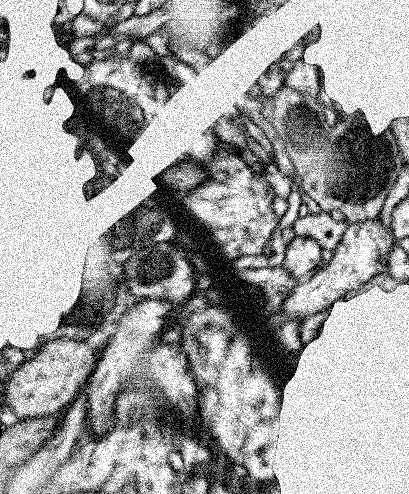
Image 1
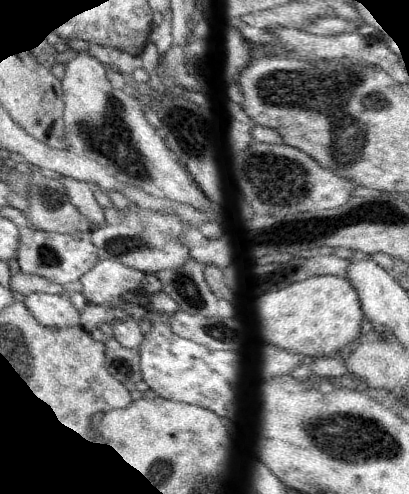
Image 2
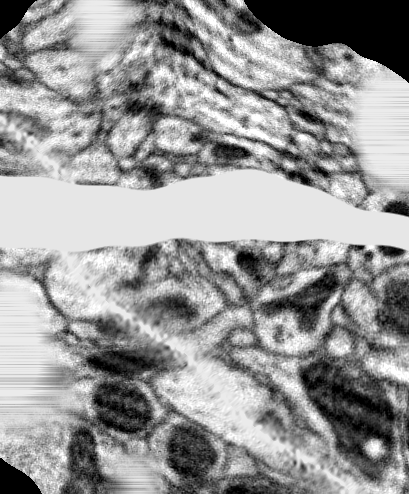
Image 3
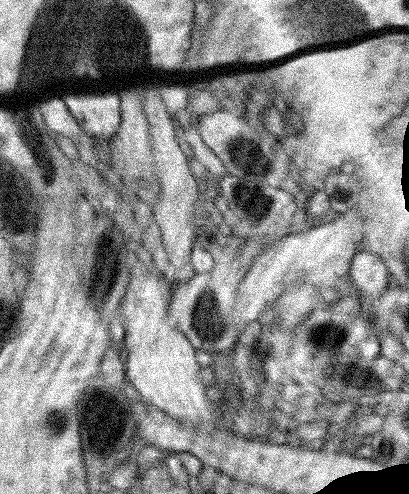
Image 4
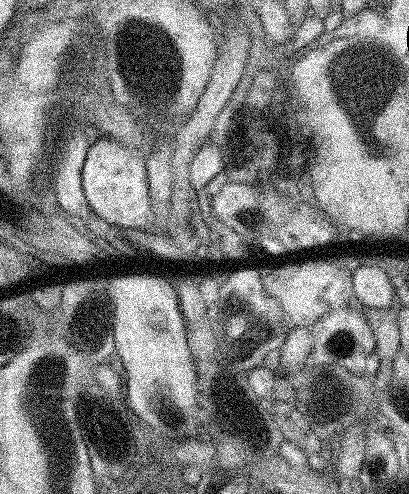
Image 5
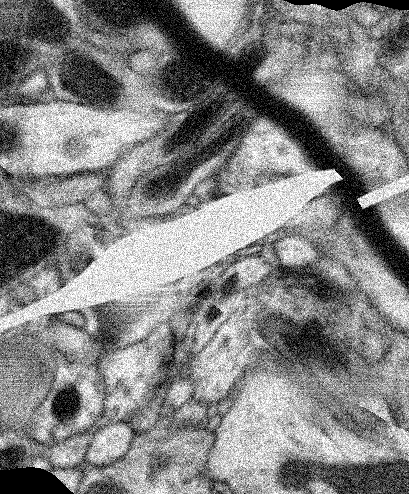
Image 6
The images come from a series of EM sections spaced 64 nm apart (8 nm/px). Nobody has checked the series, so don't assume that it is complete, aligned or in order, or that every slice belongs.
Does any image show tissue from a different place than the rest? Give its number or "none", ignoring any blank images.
1

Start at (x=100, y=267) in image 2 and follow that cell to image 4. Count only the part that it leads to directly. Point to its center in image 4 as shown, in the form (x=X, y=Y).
(x=319, y=256)

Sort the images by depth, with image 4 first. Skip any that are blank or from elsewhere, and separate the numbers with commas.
4, 5, 6, 3, 2

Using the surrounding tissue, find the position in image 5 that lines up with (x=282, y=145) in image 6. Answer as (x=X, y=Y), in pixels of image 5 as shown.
(x=124, y=192)

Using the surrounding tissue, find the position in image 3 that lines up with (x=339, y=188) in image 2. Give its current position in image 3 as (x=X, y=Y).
(x=79, y=399)

